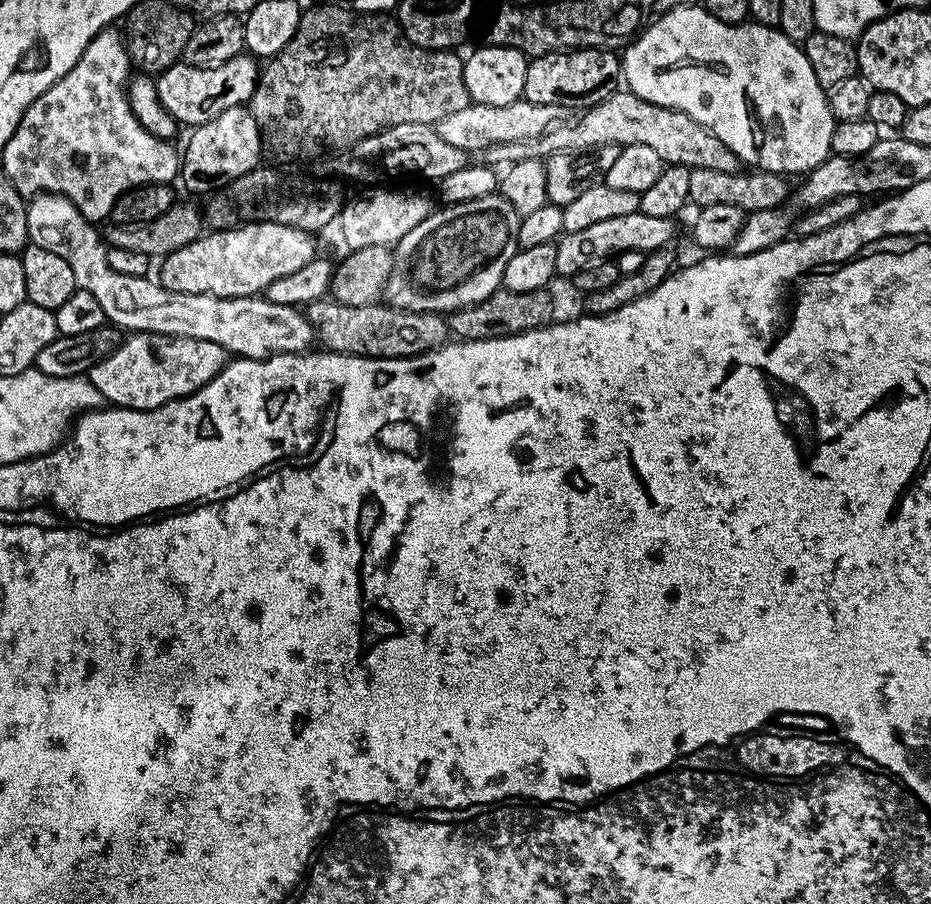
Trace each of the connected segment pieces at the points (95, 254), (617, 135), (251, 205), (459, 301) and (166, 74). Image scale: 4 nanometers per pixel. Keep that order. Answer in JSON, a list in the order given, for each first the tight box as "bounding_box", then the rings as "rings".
[{"bounding_box":[26,194,316,360],"rings":[[[41,194],[31,197],[26,207],[29,241],[38,246],[46,246],[46,250],[54,250],[54,254],[66,258],[66,262],[70,262],[70,270],[74,270],[77,289],[94,294],[95,300],[102,305],[105,321],[125,333],[153,332],[178,338],[202,338],[202,342],[218,342],[218,346],[225,348],[233,357],[245,360],[264,360],[267,356],[306,352],[313,347],[316,332],[310,326],[307,315],[300,308],[270,302],[263,295],[226,298],[210,294],[182,294],[174,290],[166,290],[155,279],[148,276],[118,274],[118,270],[110,267],[106,240],[101,233],[100,236],[96,233],[97,225],[87,220],[66,197]]]},{"bounding_box":[482,90,742,174],"rings":[[[627,90],[612,92],[610,98],[598,102],[593,108],[583,109],[577,116],[580,117],[573,124],[557,123],[533,140],[506,142],[490,146],[482,153],[483,163],[489,166],[507,166],[523,160],[546,158],[555,152],[582,152],[597,148],[599,144],[619,144],[621,146],[650,146],[658,153],[658,158],[664,160],[665,165],[677,164],[691,169],[719,170],[725,174],[734,174],[741,171],[742,168],[738,154],[734,154],[734,150],[730,150],[730,146],[726,146],[726,142],[722,142],[722,138],[718,138],[713,132],[706,130],[706,126],[702,126],[702,122],[694,122],[694,118],[690,118],[690,114],[682,114],[673,108],[663,108],[654,102],[646,102]]]},{"bounding_box":[206,166,346,234],"rings":[[[257,166],[242,178],[234,178],[234,182],[225,184],[223,188],[211,193],[206,208],[206,224],[209,229],[219,230],[221,228],[235,228],[239,225],[257,220],[272,220],[275,224],[285,224],[301,228],[313,234],[319,233],[319,228],[324,228],[328,223],[335,221],[339,217],[345,203],[346,195],[340,189],[341,181],[336,178],[332,180],[303,180],[300,176],[279,176],[281,174],[275,167]]]},{"bounding_box":[383,194,521,314],"rings":[[[499,194],[437,207],[394,245],[393,272],[384,287],[383,303],[404,312],[447,314],[490,298],[500,291],[506,262],[516,253],[521,219]]]},{"bounding_box":[155,54,261,125],"rings":[[[248,54],[230,58],[230,62],[222,62],[222,66],[213,68],[195,68],[193,64],[177,62],[155,77],[158,98],[162,98],[162,106],[174,114],[177,125],[205,124],[226,110],[247,105],[255,92],[261,69],[261,65]]]}]

